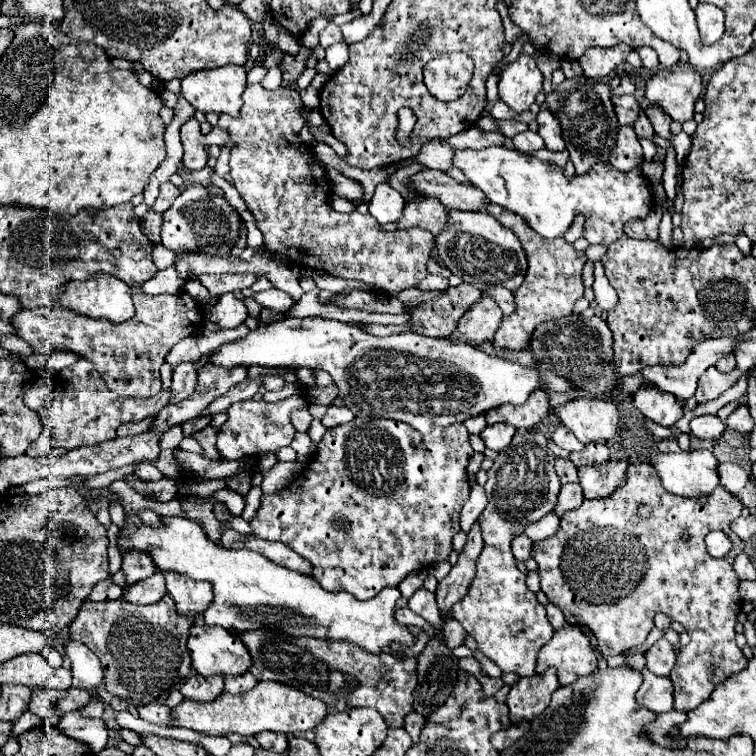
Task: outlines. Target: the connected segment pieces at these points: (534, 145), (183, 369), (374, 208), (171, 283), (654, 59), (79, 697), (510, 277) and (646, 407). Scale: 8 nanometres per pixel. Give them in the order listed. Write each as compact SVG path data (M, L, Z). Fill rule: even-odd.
M526 130L526 132L516 134L516 136L512 138L512 146L518 148L520 152L534 152L534 150L544 148L544 142L542 142L542 138L540 138L538 134Z
M192 362L178 364L174 370L174 376L172 376L170 402L176 404L176 402L182 402L184 396L188 398L196 388L196 378L198 378L198 372L196 372L196 366Z
M378 184L368 208L370 208L370 214L378 220L378 224L396 222L402 216L404 198L390 184Z
M174 266L166 268L166 270L160 270L152 280L144 282L142 284L142 290L146 294L178 294L178 290L182 290L184 286L184 280L178 278L178 272Z
M640 48L638 54L640 54L642 64L644 64L646 70L650 70L650 72L658 72L660 62L658 62L658 54L656 54L652 48Z
M70 688L66 698L60 700L60 710L66 714L66 712L76 712L80 708L86 708L90 704L90 692L88 690L82 690L82 688Z
M448 210L448 224L444 232L434 238L438 258L442 264L464 282L476 286L478 290L486 290L488 286L504 286L508 290L518 288L526 276L526 254L518 238L502 228L488 212L460 212Z
M642 386L634 394L634 406L646 418L654 420L660 426L672 426L684 414L684 410L680 408L676 396L672 396L668 392L660 392L654 386Z

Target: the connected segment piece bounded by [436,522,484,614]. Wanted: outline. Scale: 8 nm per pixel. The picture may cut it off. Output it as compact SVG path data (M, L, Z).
M476 522L468 532L468 540L458 556L458 562L452 566L450 574L438 582L436 602L438 602L440 612L450 614L452 606L460 600L460 596L464 596L468 592L468 586L474 580L476 560L478 560L482 548L484 548L484 538L480 532L480 524Z

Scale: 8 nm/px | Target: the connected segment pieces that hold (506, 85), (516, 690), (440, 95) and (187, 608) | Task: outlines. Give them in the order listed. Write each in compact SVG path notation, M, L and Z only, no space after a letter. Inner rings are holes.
M520 54L516 62L508 64L498 82L498 100L508 104L514 112L526 112L542 90L542 72L528 54Z
M548 668L542 676L534 674L530 678L520 678L508 694L508 710L512 724L520 724L522 720L534 720L540 716L550 704L552 692L558 688L558 676L554 668Z
M442 54L424 66L424 82L428 92L442 102L458 100L472 76L472 58L466 54Z
M162 572L166 578L166 590L176 602L180 614L202 616L212 602L212 584L196 582L190 576L180 576L180 572Z

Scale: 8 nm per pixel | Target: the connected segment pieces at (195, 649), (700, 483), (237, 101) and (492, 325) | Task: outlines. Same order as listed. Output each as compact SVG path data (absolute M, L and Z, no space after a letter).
M194 624L188 636L192 668L200 676L240 676L252 666L252 658L240 638L220 626Z
M692 450L678 454L654 454L650 458L662 486L676 496L698 498L710 494L718 484L718 460L710 450Z
M234 64L192 72L182 78L182 96L200 112L238 116L244 88L246 70Z
M484 296L458 320L448 340L452 342L460 340L468 346L480 346L492 340L492 336L496 334L496 328L500 326L500 320L502 320L500 308L492 298Z

